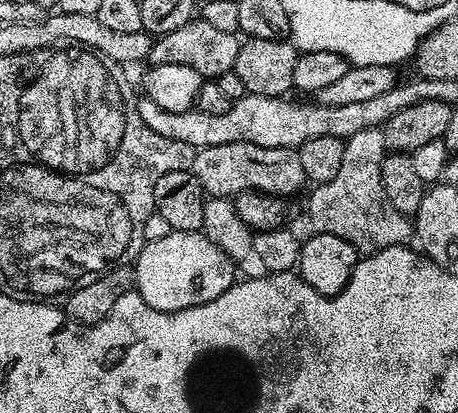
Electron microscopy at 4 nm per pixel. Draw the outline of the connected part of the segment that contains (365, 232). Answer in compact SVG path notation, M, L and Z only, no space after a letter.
M381 127L360 129L360 133L352 133L352 137L344 140L344 158L336 177L317 184L306 203L306 215L315 232L341 237L363 256L411 242L411 220L392 209L392 201L384 194L384 185L380 185L380 165L385 154L386 142Z

